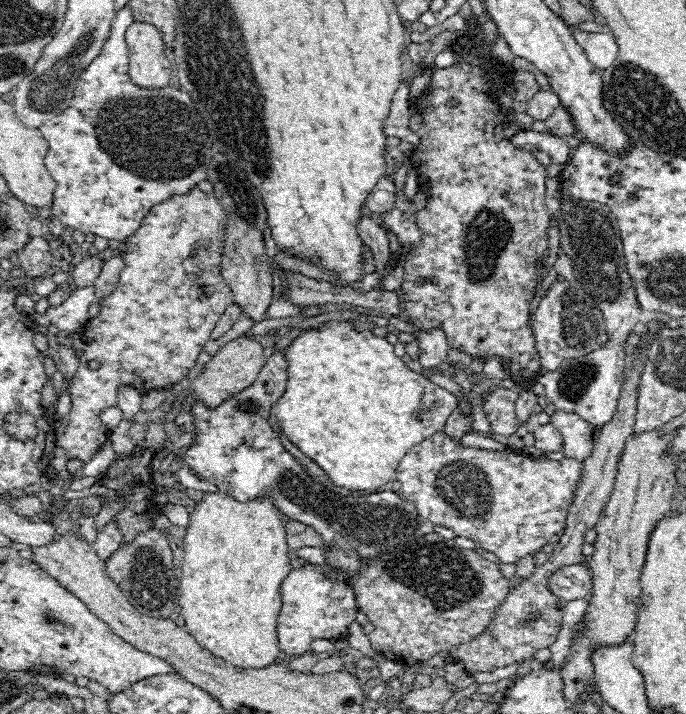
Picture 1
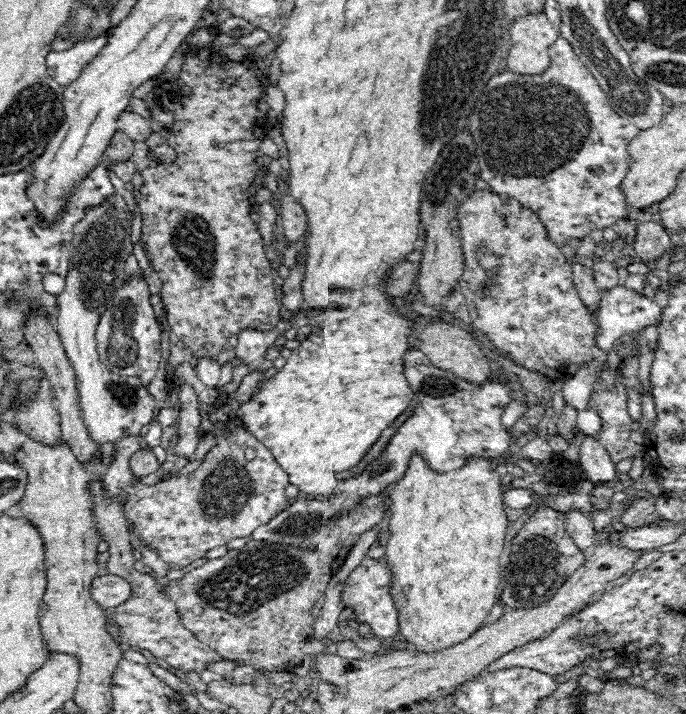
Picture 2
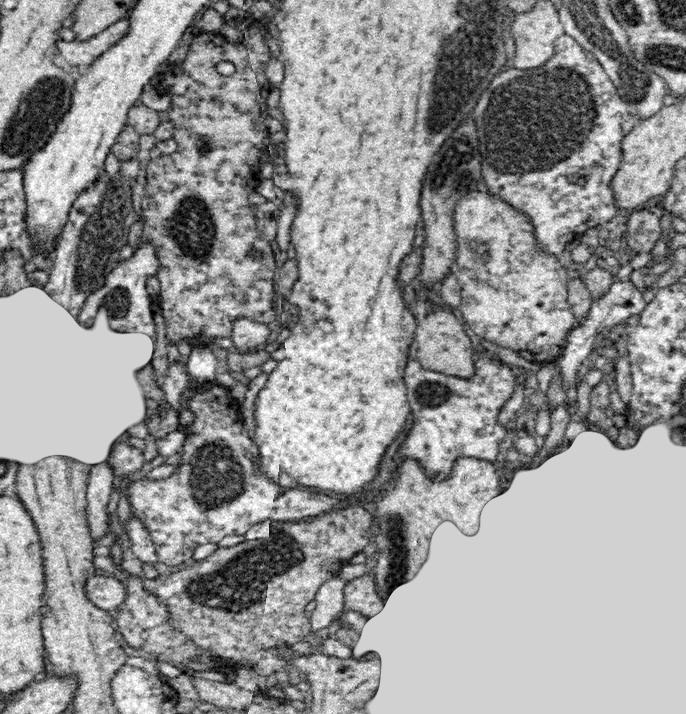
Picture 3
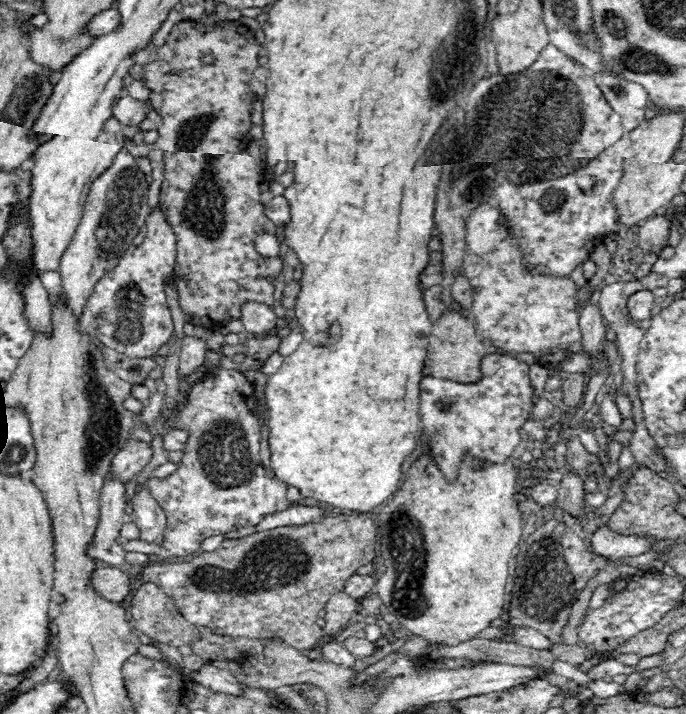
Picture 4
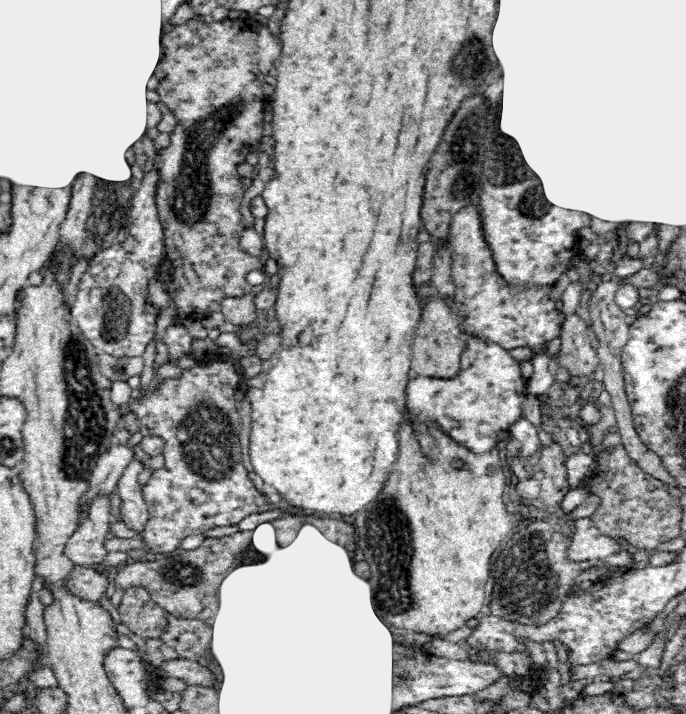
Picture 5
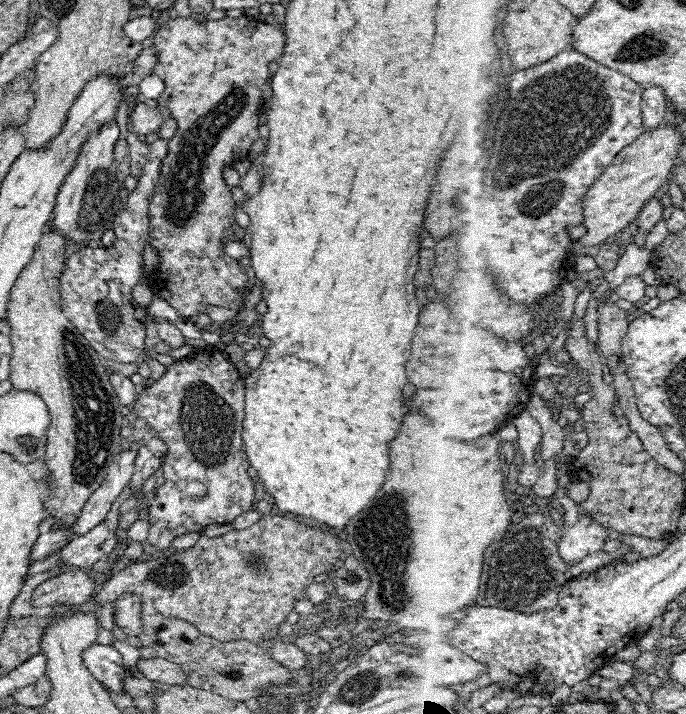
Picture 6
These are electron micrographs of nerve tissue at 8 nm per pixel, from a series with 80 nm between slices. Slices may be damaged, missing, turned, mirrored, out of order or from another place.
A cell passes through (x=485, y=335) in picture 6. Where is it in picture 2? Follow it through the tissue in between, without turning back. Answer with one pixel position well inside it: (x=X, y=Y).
(x=457, y=418)

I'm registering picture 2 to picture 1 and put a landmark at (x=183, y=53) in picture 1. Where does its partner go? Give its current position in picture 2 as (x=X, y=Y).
(x=496, y=40)

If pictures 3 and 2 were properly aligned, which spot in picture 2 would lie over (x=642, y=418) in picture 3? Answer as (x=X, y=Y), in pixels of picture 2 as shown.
(x=660, y=438)

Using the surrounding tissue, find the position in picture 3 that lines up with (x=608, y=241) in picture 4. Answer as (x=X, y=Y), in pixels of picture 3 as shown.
(x=594, y=231)

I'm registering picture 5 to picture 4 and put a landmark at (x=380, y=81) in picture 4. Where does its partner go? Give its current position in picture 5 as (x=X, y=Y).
(x=394, y=82)

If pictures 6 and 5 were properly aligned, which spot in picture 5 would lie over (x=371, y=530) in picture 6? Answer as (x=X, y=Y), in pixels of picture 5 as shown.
(x=375, y=523)

